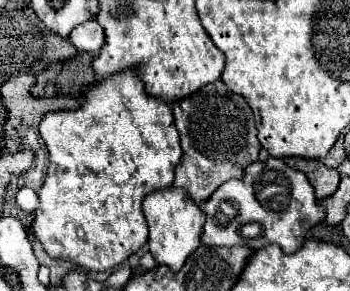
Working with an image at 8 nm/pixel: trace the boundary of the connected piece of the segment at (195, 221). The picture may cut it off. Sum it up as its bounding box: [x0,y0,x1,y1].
[144,187,204,273]

